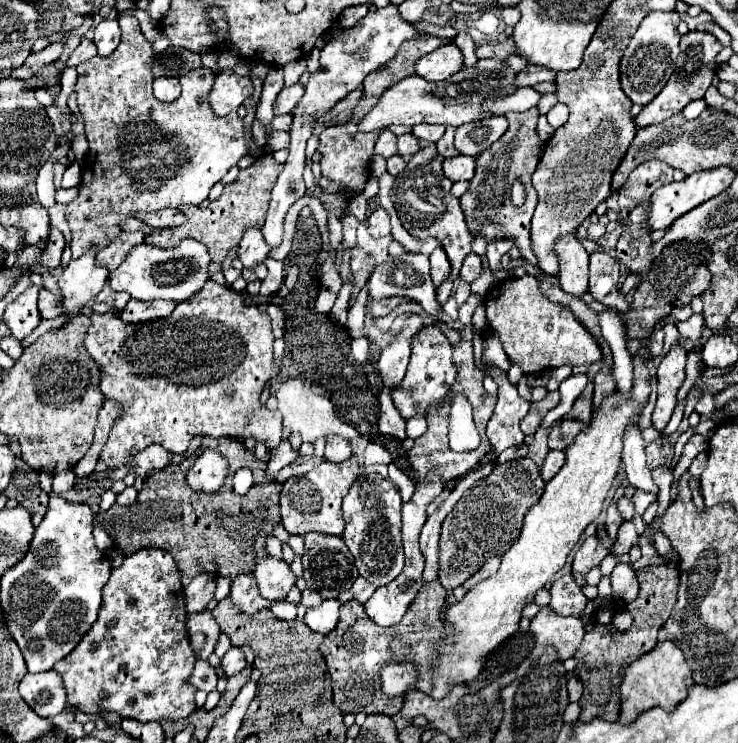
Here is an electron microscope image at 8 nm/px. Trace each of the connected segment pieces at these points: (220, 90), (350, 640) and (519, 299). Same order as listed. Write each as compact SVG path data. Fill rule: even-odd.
M218 74L214 88L210 92L210 106L216 110L218 116L226 116L230 112L236 112L242 102L252 96L252 80L248 76L238 74Z
M440 582L424 584L418 592L416 600L404 614L404 618L390 628L376 626L372 618L368 618L364 604L358 600L350 600L340 608L338 626L324 638L320 652L328 664L328 672L332 676L334 688L334 704L344 712L364 712L364 714L386 714L394 716L402 708L402 698L384 696L380 690L380 670L388 664L396 662L412 662L420 672L420 692L432 690L432 664L436 658L438 642L444 632L444 610L446 610L448 592L440 586Z
M530 274L494 284L486 294L484 306L488 322L500 338L506 356L512 364L518 364L526 376L564 364L580 366L602 360L598 342L584 326L580 326L578 318L574 318L568 308L552 304L548 298L544 298L538 288L538 280Z

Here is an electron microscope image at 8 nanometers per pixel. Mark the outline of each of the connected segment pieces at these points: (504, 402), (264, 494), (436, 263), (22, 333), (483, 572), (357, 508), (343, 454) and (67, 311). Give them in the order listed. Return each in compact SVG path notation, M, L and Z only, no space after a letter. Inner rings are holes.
M492 368L488 372L498 384L498 404L494 416L488 422L486 436L492 444L494 456L504 452L510 446L520 446L524 442L524 434L520 430L520 420L528 414L530 404L518 396L516 386L508 382L508 374L500 368Z
M204 436L202 440L202 452L204 450L216 450L222 456L228 458L230 462L230 470L240 470L240 468L250 468L254 472L254 478L264 478L264 484L254 484L250 488L250 492L246 496L240 496L232 490L232 476L234 472L228 474L226 478L226 486L216 492L216 494L196 494L190 492L190 486L186 484L186 474L188 474L188 466L190 466L190 458L186 458L180 464L168 466L162 472L156 472L154 476L144 480L144 488L138 494L138 500L132 506L118 506L114 504L108 512L100 512L96 514L96 520L104 524L106 532L114 538L114 544L118 550L122 550L122 554L134 554L140 548L152 546L152 548L160 548L172 554L172 558L178 564L178 570L182 574L182 586L188 586L188 582L192 582L192 578L200 572L210 572L216 576L228 576L230 580L236 578L236 574L252 574L256 562L262 556L268 556L266 552L266 538L272 536L272 530L276 524L280 524L280 490L282 484L276 482L274 476L266 474L266 462L258 460L254 456L254 450L246 450L242 440L236 438L210 438Z
M438 246L432 252L430 262L432 262L432 282L434 282L434 286L440 286L450 276L450 262L448 262L442 246Z
M30 286L4 310L4 324L8 326L10 334L18 340L24 340L40 322L40 314L36 306L38 290L40 290L38 286Z
M492 556L492 558L490 558L490 560L488 560L488 562L486 562L486 564L484 564L484 566L482 566L474 576L472 576L472 578L468 578L468 580L464 582L464 588L466 588L466 590L470 590L470 588L472 588L472 586L476 586L480 580L484 580L484 578L492 576L492 574L498 570L500 560L502 560L500 556Z
M380 474L360 476L344 498L342 512L346 520L344 542L354 556L354 564L362 578L374 586L384 586L392 582L404 568L404 550L400 540L400 508L402 498L396 486L382 478Z
M328 436L326 438L326 460L328 462L344 462L352 456L350 442L340 436Z
M92 248L82 258L70 260L68 268L64 268L64 272L58 280L60 298L62 298L62 306L64 306L62 316L66 316L66 322L72 320L74 316L80 316L82 308L86 304L94 302L96 294L102 290L102 286L108 278L108 270L98 268L94 262L96 254L98 254L98 250Z

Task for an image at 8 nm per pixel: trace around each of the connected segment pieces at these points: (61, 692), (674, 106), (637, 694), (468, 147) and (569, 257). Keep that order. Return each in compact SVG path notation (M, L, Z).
M58 672L26 674L20 682L20 696L42 718L60 714L66 708L66 690Z
M692 30L688 34L682 36L682 52L678 56L678 62L676 62L676 70L674 74L670 76L668 84L662 88L662 92L642 108L642 112L634 118L636 126L638 128L644 128L644 126L652 126L652 124L660 124L662 120L678 114L684 110L684 106L692 100L698 100L698 98L704 98L704 92L706 88L712 84L712 78L716 74L716 54L720 52L720 42L708 34L708 32L698 32L698 30Z
M662 642L650 654L644 654L632 666L628 666L620 686L620 694L622 694L620 720L636 720L644 710L656 706L674 710L686 698L692 686L694 686L692 668L688 666L682 650L676 648L674 642Z
M494 116L488 120L476 120L456 128L454 146L464 156L478 156L488 146L492 146L508 128L508 120L504 116Z
M576 234L560 238L556 252L560 258L558 280L562 290L580 298L588 292L588 252L582 248Z

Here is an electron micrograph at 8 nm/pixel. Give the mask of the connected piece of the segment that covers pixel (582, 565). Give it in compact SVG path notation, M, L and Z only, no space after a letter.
M590 536L590 538L584 540L584 544L580 546L580 550L574 554L572 572L574 572L574 574L586 574L588 570L600 566L600 562L602 562L608 554L610 554L610 550L606 550L596 536Z

